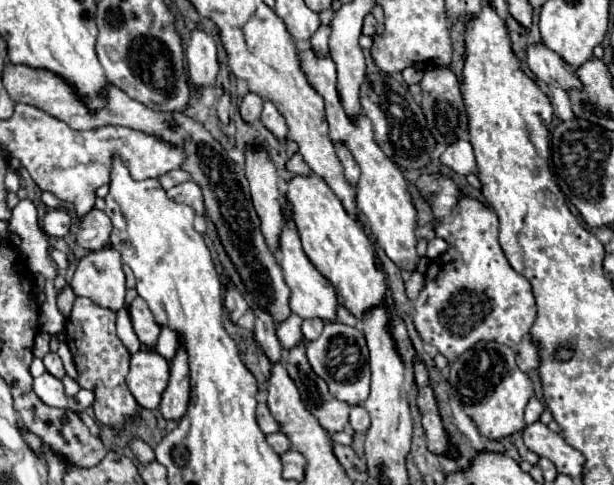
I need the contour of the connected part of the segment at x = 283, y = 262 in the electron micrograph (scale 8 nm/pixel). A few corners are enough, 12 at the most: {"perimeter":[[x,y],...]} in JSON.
{"perimeter":[[291,214],[279,266],[301,318],[335,320],[335,288],[303,252]]}

